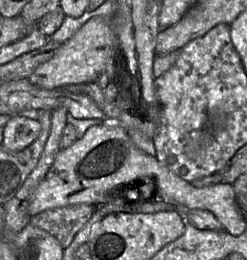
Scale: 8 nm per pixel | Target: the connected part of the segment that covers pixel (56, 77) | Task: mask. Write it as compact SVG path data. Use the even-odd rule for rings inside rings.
M108 17L90 19L70 39L61 44L50 60L38 66L28 80L31 84L47 90L97 82L100 75L105 72L114 40L114 33Z

